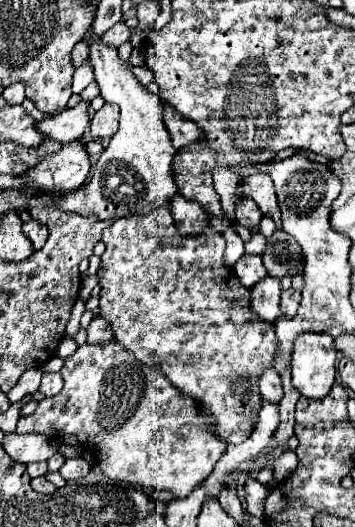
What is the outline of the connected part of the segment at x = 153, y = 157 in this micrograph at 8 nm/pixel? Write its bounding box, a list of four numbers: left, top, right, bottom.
[56,27,178,219]

